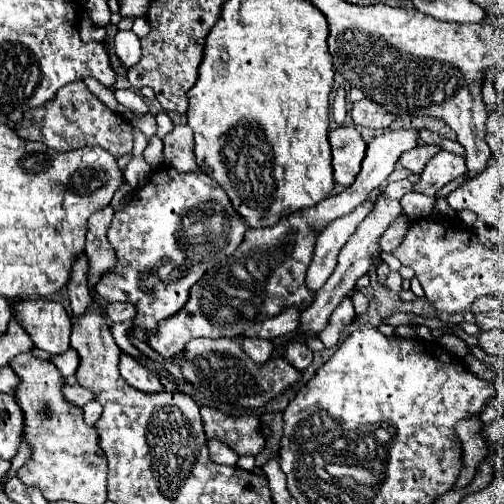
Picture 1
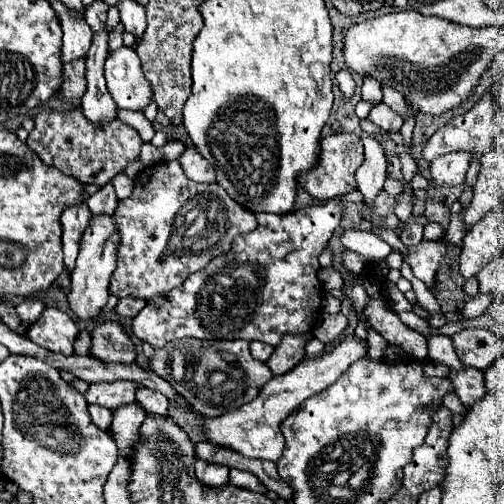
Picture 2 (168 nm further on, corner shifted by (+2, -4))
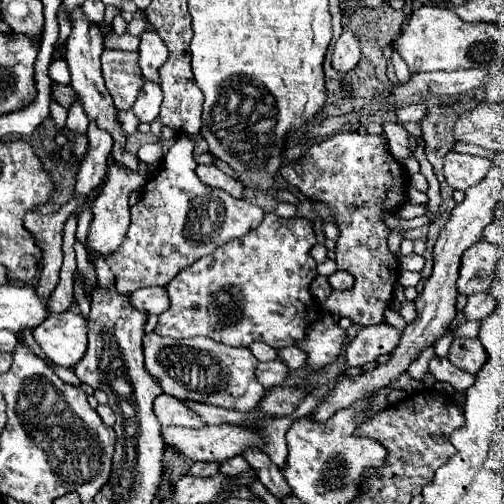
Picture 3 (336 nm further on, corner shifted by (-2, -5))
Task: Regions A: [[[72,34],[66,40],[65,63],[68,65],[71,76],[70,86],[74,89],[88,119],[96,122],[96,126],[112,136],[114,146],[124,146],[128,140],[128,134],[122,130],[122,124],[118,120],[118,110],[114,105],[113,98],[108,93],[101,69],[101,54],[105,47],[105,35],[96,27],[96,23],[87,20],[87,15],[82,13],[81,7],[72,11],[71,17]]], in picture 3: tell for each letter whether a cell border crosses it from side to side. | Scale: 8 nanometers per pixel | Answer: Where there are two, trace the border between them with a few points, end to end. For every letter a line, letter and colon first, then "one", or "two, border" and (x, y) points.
A: one

